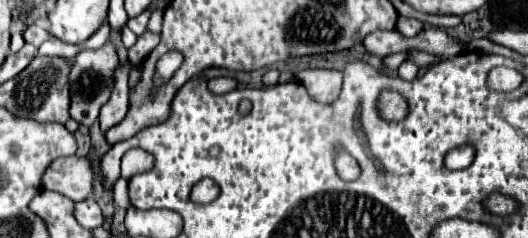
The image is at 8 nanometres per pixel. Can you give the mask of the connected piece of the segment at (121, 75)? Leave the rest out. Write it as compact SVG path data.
M132 63L118 65L118 73L114 79L114 93L110 95L110 101L100 109L100 129L106 133L112 125L120 123L128 111L128 75L132 71Z

